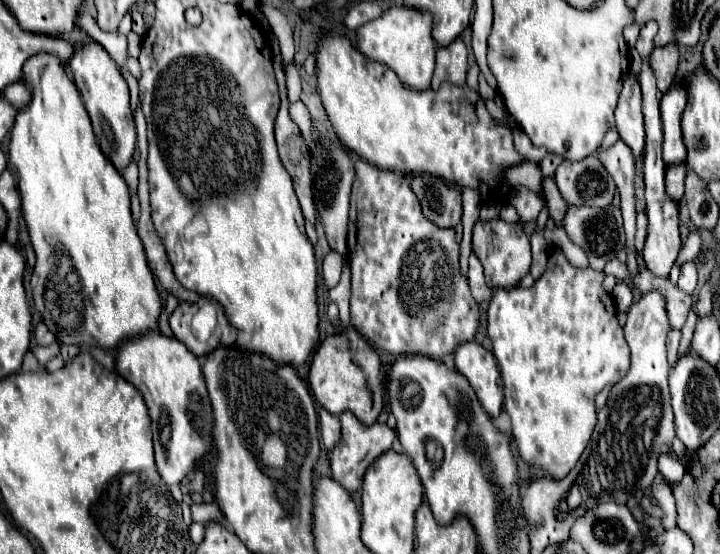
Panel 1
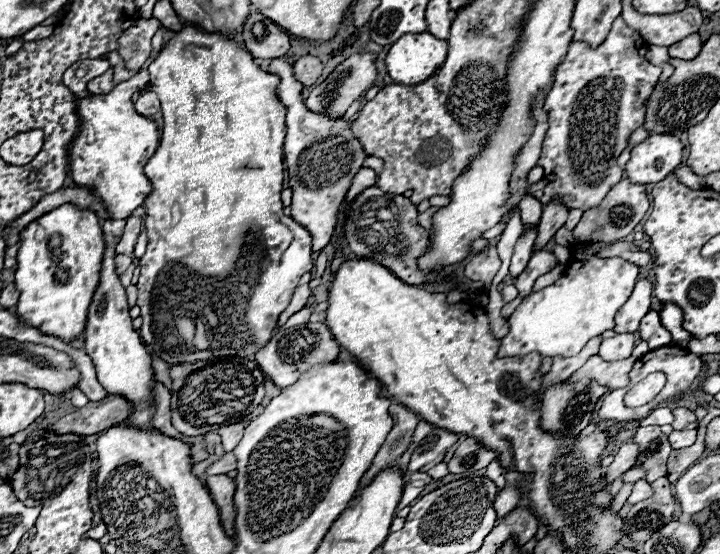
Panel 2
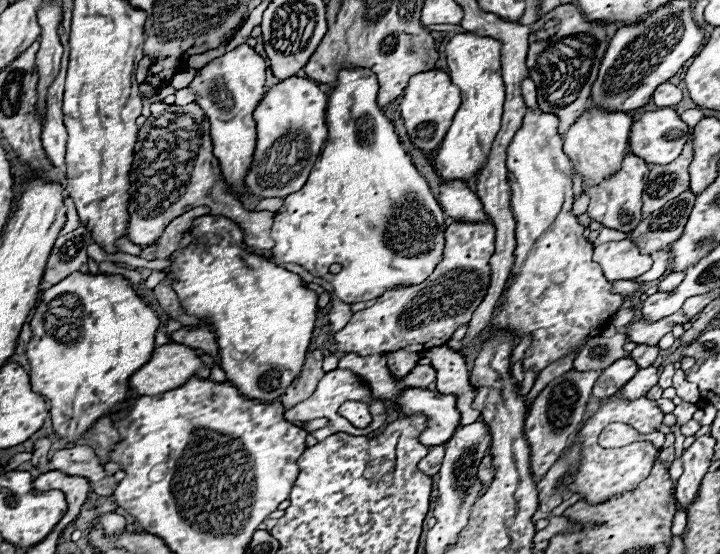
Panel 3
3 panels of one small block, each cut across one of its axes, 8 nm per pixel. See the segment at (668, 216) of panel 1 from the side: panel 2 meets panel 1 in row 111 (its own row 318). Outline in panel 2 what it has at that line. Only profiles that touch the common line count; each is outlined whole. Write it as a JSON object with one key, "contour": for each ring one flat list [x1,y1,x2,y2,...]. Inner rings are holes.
{"contour":[[650,310,642,318,642,324,640,324,638,330,640,330,642,340,648,340,650,350,662,348,662,346,669,345,672,341,671,334,666,332,666,329,662,326,660,316,658,316,656,310]]}

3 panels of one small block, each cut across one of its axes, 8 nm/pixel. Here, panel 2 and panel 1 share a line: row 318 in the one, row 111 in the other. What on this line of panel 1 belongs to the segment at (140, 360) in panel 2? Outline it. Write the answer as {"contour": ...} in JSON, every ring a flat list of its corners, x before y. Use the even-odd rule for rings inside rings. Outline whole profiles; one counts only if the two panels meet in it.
{"contour":[[92,40,92,42,80,46,74,52,74,56,72,56,68,66,72,70,74,84,76,84,78,92,82,94,86,112,90,114,94,134,98,138,98,144,100,144,102,152,114,164,114,168,118,172,122,172,130,164,130,160,134,156,136,130,134,130,134,118,132,118,132,110,130,110,128,84,126,84,124,76,120,74,118,64,110,58,110,54,100,44,96,44]]}

